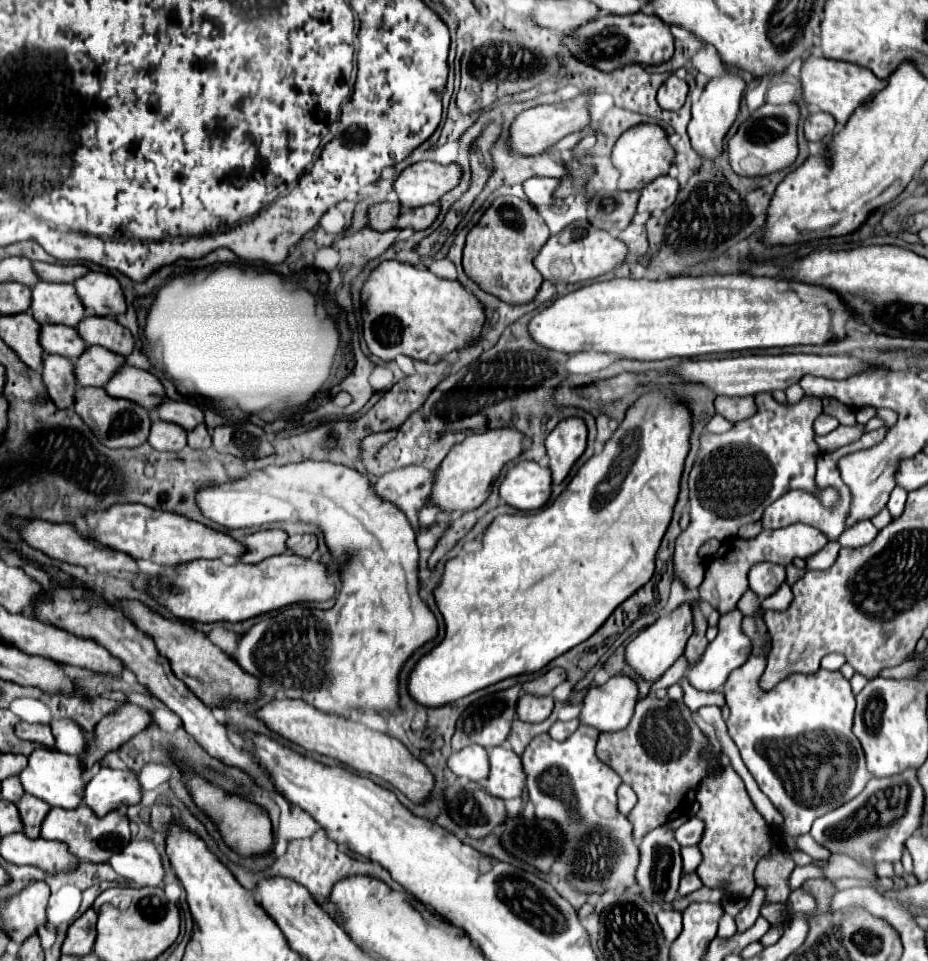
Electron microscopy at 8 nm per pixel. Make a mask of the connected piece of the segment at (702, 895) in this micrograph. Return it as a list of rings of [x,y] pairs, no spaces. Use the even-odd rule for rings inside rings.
[[[702,886],[698,892],[682,898],[682,902],[680,902],[676,908],[678,908],[678,910],[684,910],[690,902],[702,902],[702,900],[706,900],[706,902],[720,902],[722,896],[724,896],[724,892],[718,892],[718,890],[712,890],[712,888]]]

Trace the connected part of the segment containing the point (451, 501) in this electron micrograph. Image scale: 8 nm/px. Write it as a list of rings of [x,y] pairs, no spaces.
[[[500,428],[500,430],[468,436],[464,442],[456,444],[438,466],[436,478],[426,502],[438,508],[440,512],[456,512],[456,510],[470,512],[478,508],[490,496],[492,482],[498,478],[502,466],[514,460],[522,450],[524,450],[522,434],[512,428]]]

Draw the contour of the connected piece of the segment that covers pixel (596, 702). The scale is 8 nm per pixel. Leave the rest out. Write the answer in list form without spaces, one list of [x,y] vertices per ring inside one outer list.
[[[612,676],[602,686],[592,686],[582,702],[580,724],[592,726],[598,732],[618,732],[628,726],[638,688],[628,676]]]

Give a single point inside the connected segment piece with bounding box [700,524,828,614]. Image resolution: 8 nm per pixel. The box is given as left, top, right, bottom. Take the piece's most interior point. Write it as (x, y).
(725, 581)

